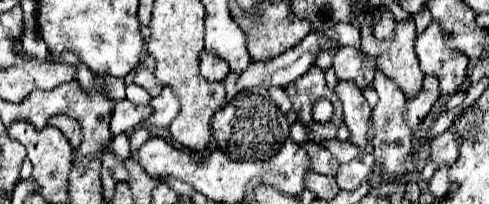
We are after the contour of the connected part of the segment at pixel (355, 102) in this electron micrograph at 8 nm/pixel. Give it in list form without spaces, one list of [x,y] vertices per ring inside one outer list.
[[[341,82],[335,88],[335,94],[343,102],[343,120],[349,128],[349,142],[355,144],[357,148],[365,150],[369,140],[367,140],[367,130],[369,130],[369,118],[371,118],[371,106],[363,98],[363,92],[353,84],[353,82]]]

